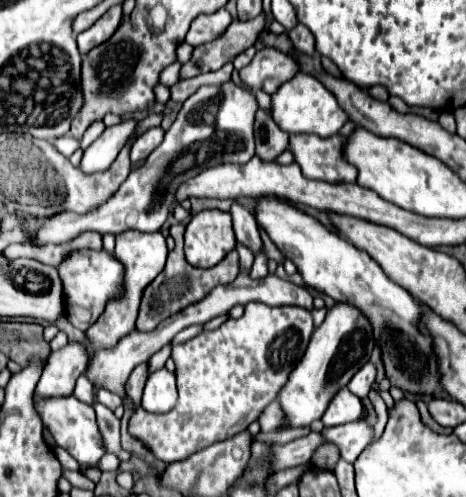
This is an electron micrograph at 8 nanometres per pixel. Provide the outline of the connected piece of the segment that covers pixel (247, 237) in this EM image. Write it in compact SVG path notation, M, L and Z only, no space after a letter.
M232 202L230 214L232 214L232 220L234 220L236 238L242 244L246 244L252 252L258 252L262 248L262 240L260 240L258 224L256 224L256 218L252 216L252 212L246 206L242 206L238 202Z

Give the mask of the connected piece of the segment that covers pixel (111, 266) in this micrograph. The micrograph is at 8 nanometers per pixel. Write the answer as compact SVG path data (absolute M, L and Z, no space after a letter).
M80 250L72 252L60 266L58 266L60 278L64 282L64 298L66 298L66 318L68 322L78 330L88 330L98 316L104 312L106 304L110 300L118 300L124 296L124 266L110 256L108 252L100 250Z

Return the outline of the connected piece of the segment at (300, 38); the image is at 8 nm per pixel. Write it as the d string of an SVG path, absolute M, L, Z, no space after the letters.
M296 24L296 26L288 32L288 38L290 38L292 46L296 48L296 52L308 54L308 56L314 54L314 36L312 36L312 32L310 32L304 24Z

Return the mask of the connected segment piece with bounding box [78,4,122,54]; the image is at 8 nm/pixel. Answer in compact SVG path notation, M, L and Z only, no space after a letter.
M116 4L112 6L94 26L90 26L88 30L80 32L78 34L78 48L80 48L80 54L86 54L90 52L92 48L96 48L98 44L106 42L118 28L122 20L122 4Z

